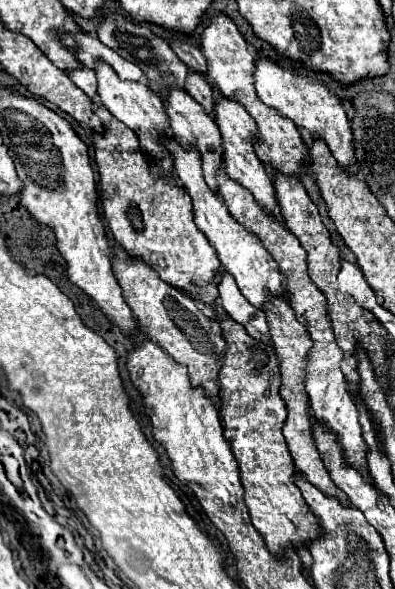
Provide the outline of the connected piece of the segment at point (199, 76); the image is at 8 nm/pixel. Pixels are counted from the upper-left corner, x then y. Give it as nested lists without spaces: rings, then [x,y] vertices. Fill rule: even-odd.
[[[189,69],[185,79],[185,91],[189,91],[189,95],[193,95],[193,99],[197,99],[213,115],[213,89],[203,73]]]

